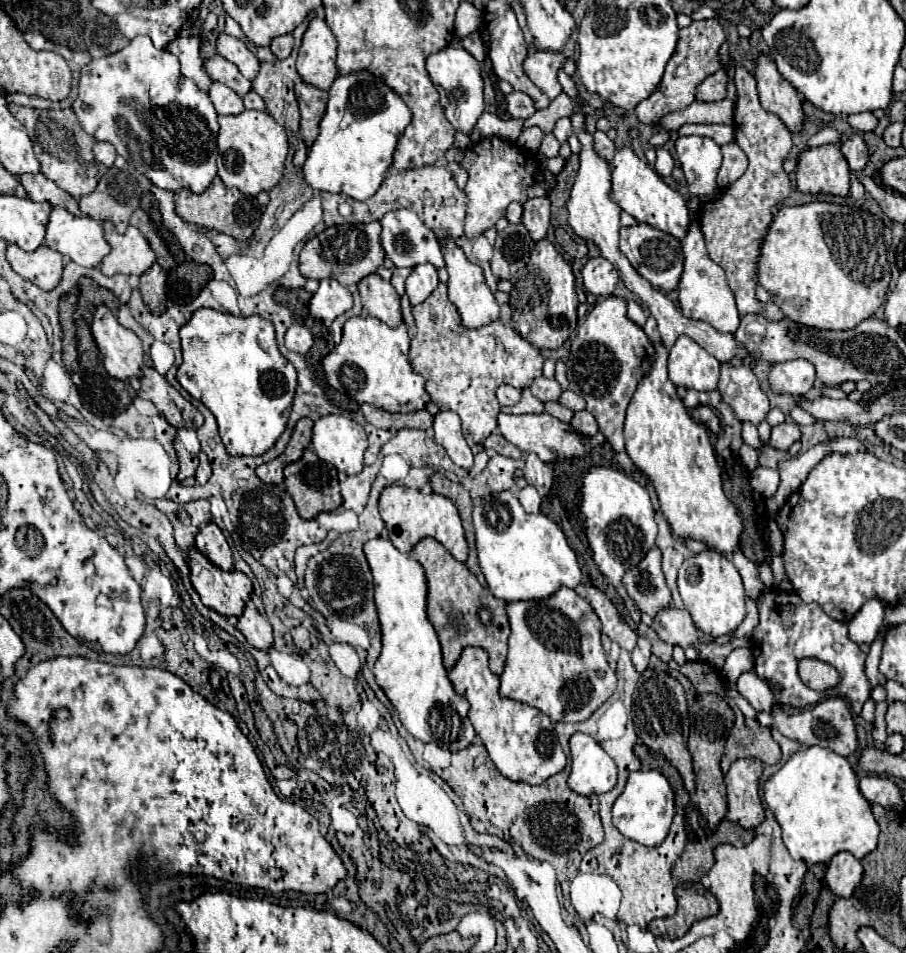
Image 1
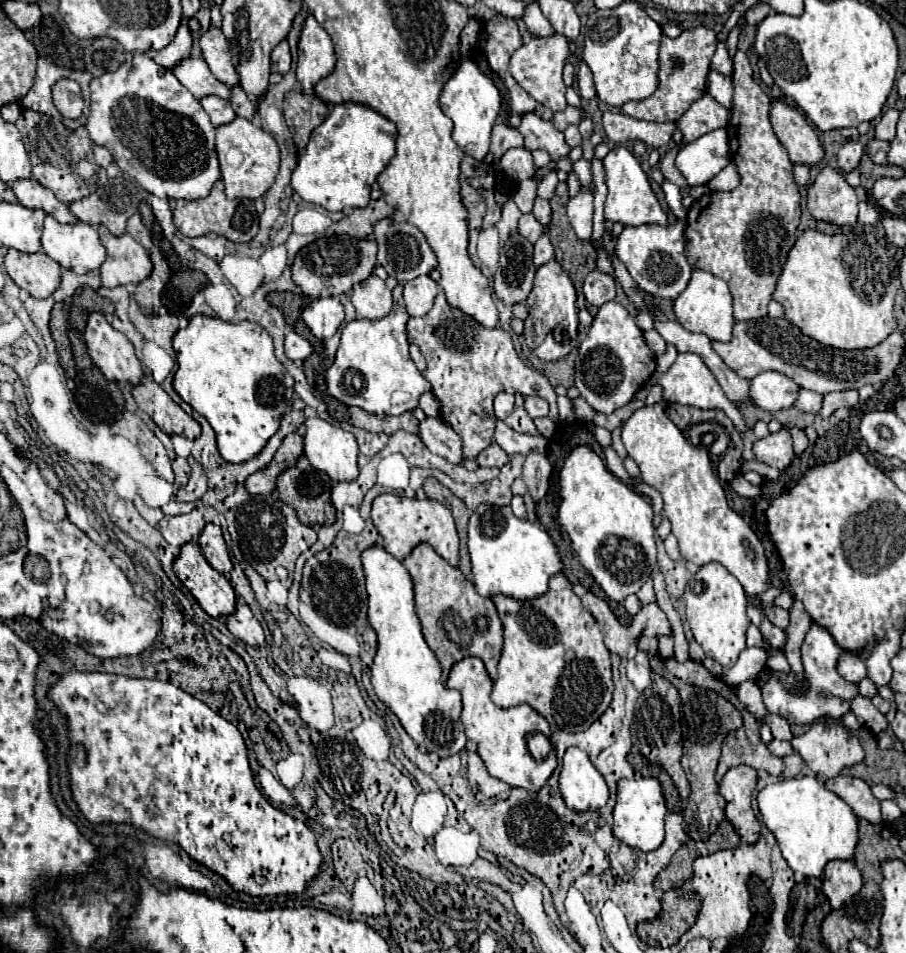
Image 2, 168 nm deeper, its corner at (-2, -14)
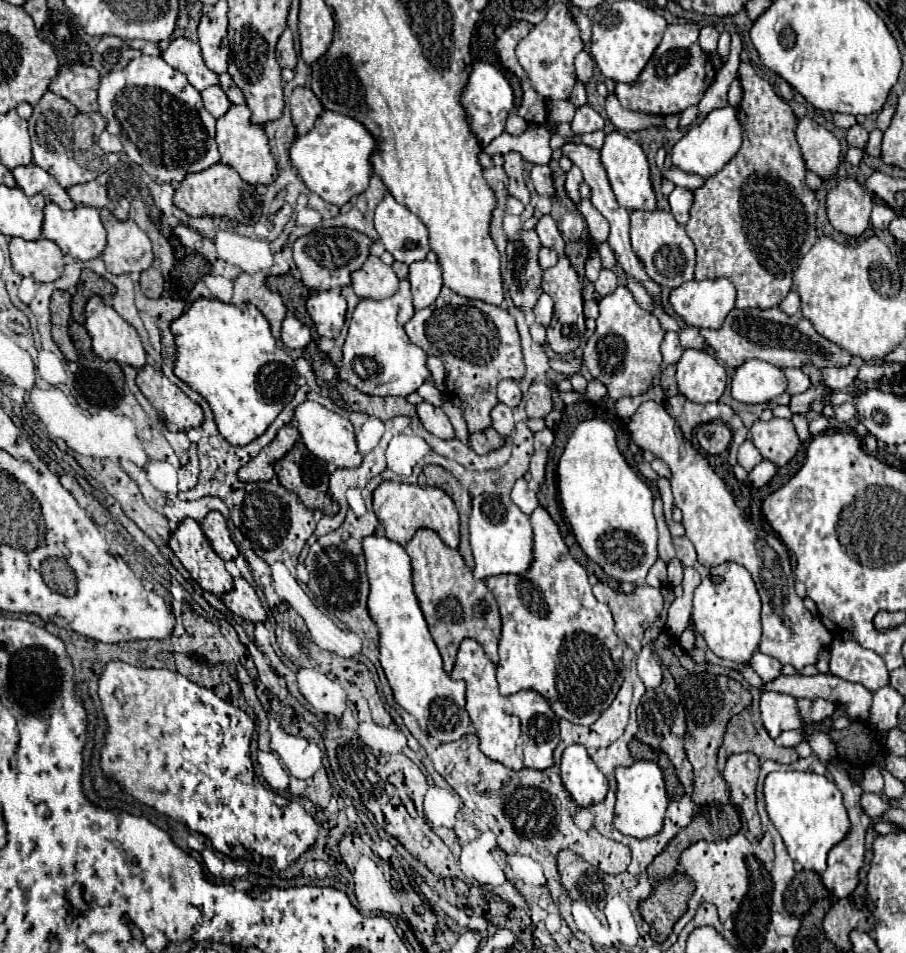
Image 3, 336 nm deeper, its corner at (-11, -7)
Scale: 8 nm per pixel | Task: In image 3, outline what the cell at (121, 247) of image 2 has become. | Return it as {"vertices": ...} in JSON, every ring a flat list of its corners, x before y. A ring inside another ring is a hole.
{"vertices":[[106,208,100,210,100,216,108,230,108,244,102,252,106,268,116,276,148,270,154,262,154,252,148,236,136,226,136,222,120,222]]}

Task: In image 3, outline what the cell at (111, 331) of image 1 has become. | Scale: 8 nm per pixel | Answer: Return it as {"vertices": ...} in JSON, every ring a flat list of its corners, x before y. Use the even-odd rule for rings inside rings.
{"vertices":[[92,296,86,304,86,330,92,338,92,350,102,358,102,360,114,360,120,366,134,366,134,368,142,368,146,364,146,352,142,348,142,342,134,330,134,326,130,326,122,316,118,316,118,312,104,304,104,300,100,296]]}

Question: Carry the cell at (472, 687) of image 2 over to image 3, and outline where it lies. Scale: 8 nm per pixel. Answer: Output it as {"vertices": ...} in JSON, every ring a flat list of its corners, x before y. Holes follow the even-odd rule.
{"vertices":[[464,640,458,650,458,658,454,664,454,670,450,674,456,680,466,682,466,710,470,714,472,724,476,726,476,734,480,738,480,750,490,758,500,764,504,764,510,770,522,770,522,768,532,768,532,770,546,770,554,764,554,750,560,740,560,728,558,728,558,718,548,706,548,702,534,690,522,690,512,696,502,696,498,692,498,682,496,682,496,666,488,660,484,654,484,648,476,640]]}

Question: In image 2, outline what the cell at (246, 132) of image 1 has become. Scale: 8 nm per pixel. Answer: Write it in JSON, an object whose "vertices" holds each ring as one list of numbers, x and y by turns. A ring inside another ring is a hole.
{"vertices":[[235,117,231,123,219,125,215,151,219,159,221,179,225,183,225,195,229,199,257,199,273,185,275,175,279,171,279,147,273,135,265,133,261,127,255,127,251,121]]}

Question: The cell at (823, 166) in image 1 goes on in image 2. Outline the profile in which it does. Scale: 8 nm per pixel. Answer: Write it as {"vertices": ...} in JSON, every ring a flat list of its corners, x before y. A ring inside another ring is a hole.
{"vertices":[[825,167,809,187,807,207,817,221,835,225,857,223,857,193,841,173]]}

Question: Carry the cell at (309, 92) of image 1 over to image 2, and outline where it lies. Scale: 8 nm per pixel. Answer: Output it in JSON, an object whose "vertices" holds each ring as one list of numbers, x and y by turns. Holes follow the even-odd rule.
{"vertices":[[289,91,283,101,285,121,293,133,293,141,299,151,305,149,311,131,323,123,329,113,329,107,317,99,315,93,295,93]]}

